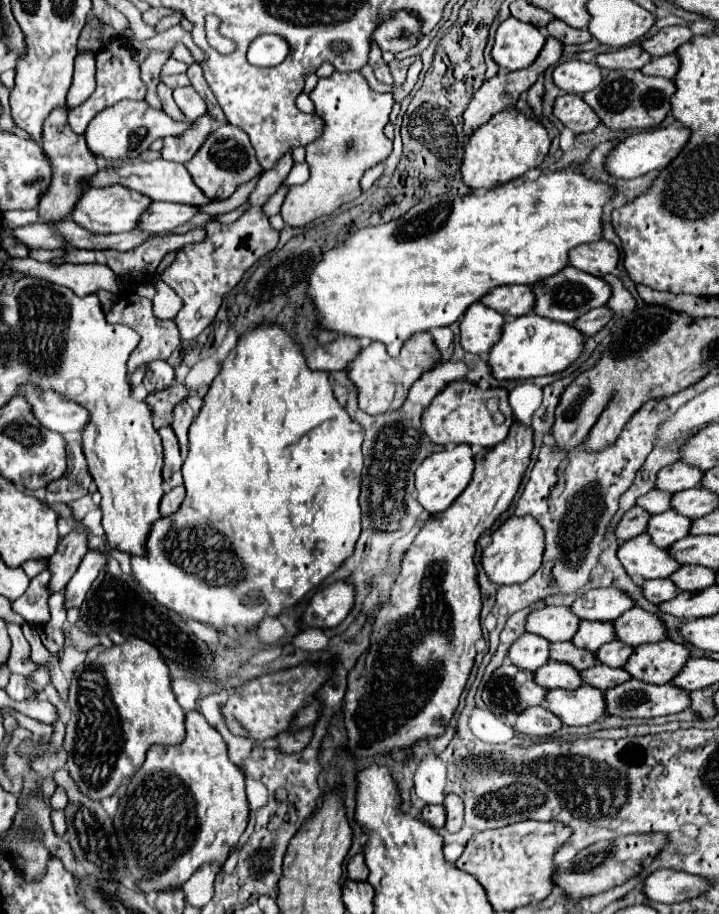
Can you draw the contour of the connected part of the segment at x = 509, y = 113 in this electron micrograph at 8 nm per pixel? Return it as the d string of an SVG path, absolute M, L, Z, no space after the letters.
M502 110L502 112L494 114L484 126L480 126L476 130L476 134L472 134L472 140L466 144L466 154L464 154L462 168L460 168L462 182L470 190L490 190L496 184L520 178L530 168L538 168L542 164L542 160L546 158L548 150L550 150L550 136L548 136L548 132L546 132L546 128L542 124L538 124L532 118L526 118L524 114L520 114L516 110Z

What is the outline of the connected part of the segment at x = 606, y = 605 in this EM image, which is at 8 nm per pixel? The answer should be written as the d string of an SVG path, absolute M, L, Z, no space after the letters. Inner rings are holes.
M596 588L578 596L570 606L580 620L588 622L612 622L626 610L630 610L634 602L628 594L616 588Z

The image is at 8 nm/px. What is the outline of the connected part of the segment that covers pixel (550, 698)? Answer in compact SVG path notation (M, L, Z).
M586 684L576 690L548 690L544 708L556 714L566 726L586 726L606 716L604 692Z

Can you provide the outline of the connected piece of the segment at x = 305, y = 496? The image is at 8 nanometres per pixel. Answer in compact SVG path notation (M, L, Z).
M260 326L260 330L250 330L248 334L242 334L242 336L238 338L238 344L236 344L236 346L228 352L228 356L222 360L222 370L220 370L220 374L214 378L214 382L210 384L210 390L208 390L206 396L204 396L204 406L202 406L200 414L196 416L194 424L189 428L188 458L186 458L186 462L182 464L182 476L184 488L186 490L184 502L182 502L182 506L178 508L176 514L172 514L172 516L168 516L168 518L160 518L160 520L152 526L152 532L150 532L150 536L148 536L148 554L146 554L146 556L132 556L132 570L134 570L136 580L138 580L140 586L146 588L162 606L172 608L174 612L182 612L182 614L186 614L188 618L194 618L194 620L198 620L198 622L212 624L212 626L222 628L222 630L234 628L236 624L242 624L244 628L254 628L254 626L258 626L258 622L260 622L262 618L266 618L266 616L278 616L280 610L282 610L284 606L294 606L294 604L298 604L314 586L320 586L320 584L324 582L324 578L328 578L328 576L330 576L348 556L352 556L352 552L354 552L354 544L356 544L356 540L358 540L358 536L360 536L360 506L358 506L358 494L360 494L360 470L362 470L362 450L360 450L360 446L362 446L362 434L364 434L364 432L362 432L362 426L360 426L356 420L352 420L352 418L348 416L348 412L344 410L344 406L338 404L338 400L334 398L328 372L324 372L324 370L320 370L320 372L318 372L318 370L310 370L308 364L306 364L306 358L304 358L304 354L302 354L302 350L300 350L300 346L288 336L286 330L280 330L280 326Z

